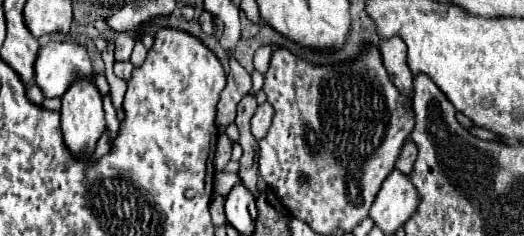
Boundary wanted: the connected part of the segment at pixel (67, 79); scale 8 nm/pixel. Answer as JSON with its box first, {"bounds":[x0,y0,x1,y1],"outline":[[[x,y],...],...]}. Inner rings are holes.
{"bounds":[34,41,92,97],"outline":[[[48,41],[34,61],[34,81],[44,97],[62,97],[80,75],[92,75],[88,53],[70,41]]]}

